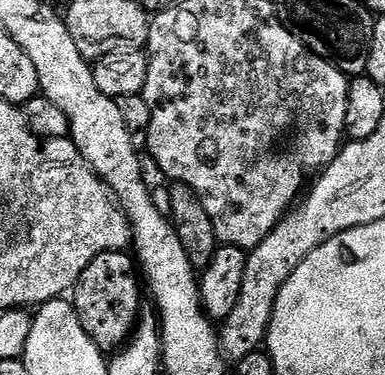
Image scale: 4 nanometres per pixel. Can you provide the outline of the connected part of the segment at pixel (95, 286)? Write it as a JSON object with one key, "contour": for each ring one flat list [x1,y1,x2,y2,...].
{"contour":[[127,250,103,251,86,265,74,288,74,306,82,321,82,329,86,329,100,351,116,353,128,343,142,314,140,291,142,295,138,264]]}

